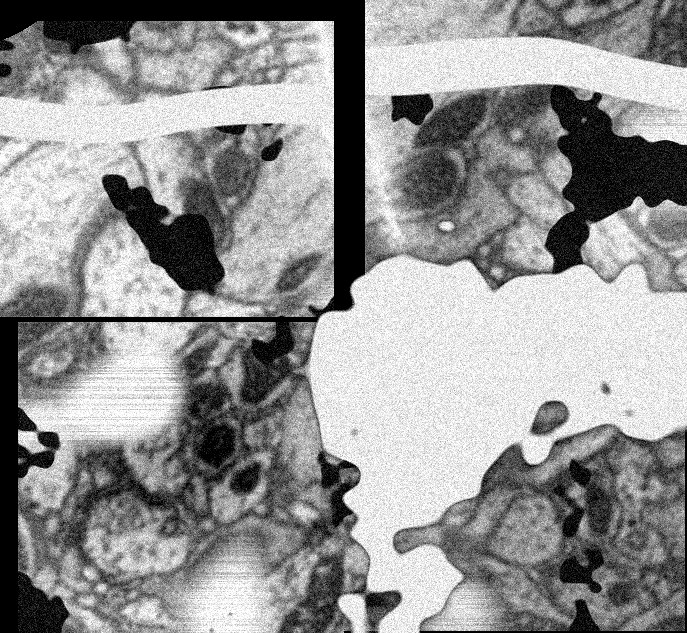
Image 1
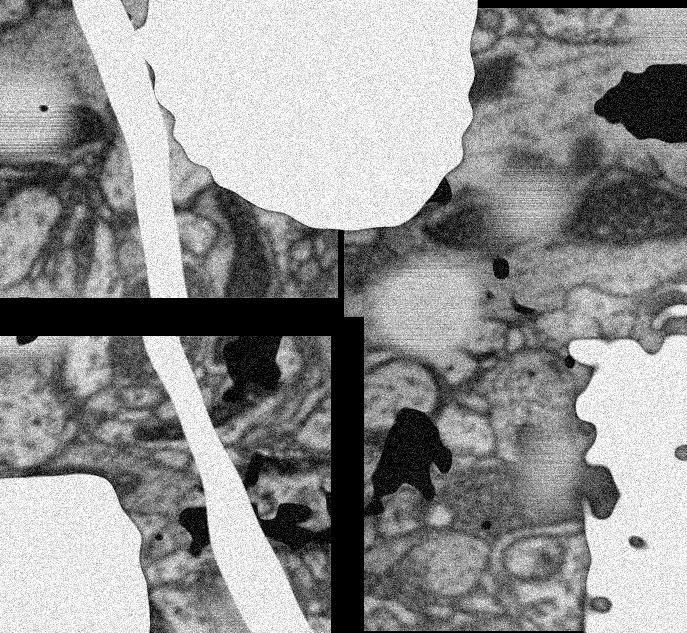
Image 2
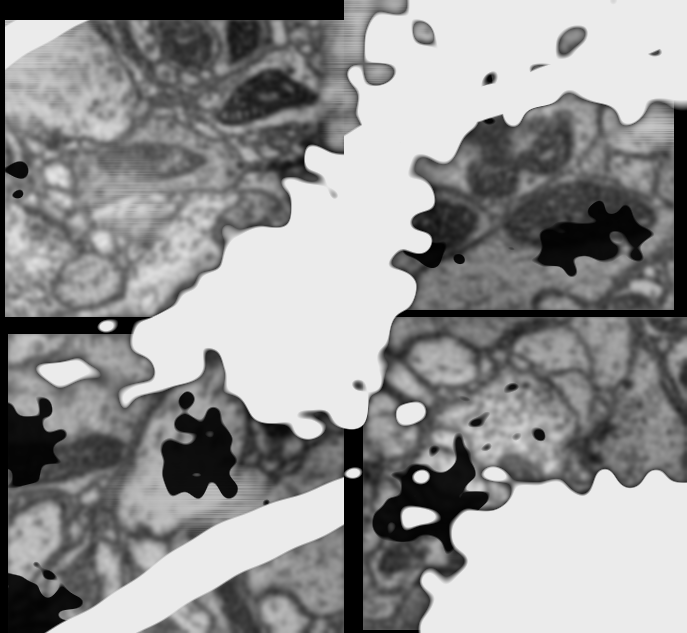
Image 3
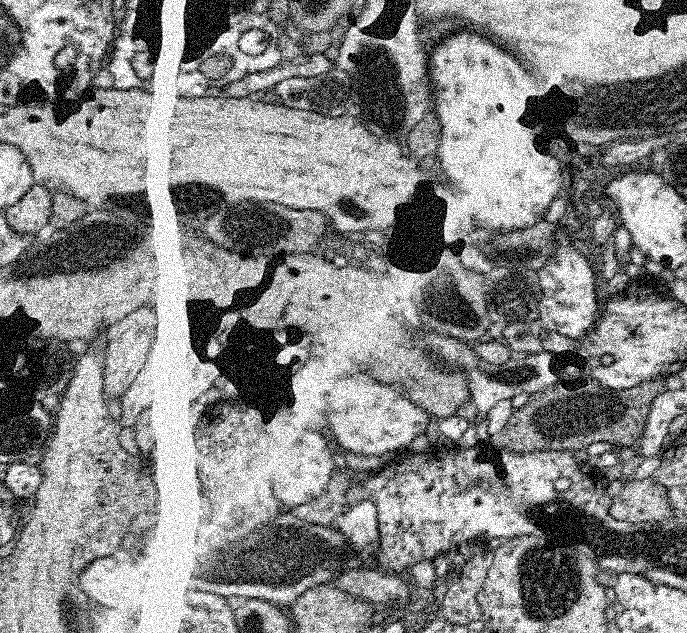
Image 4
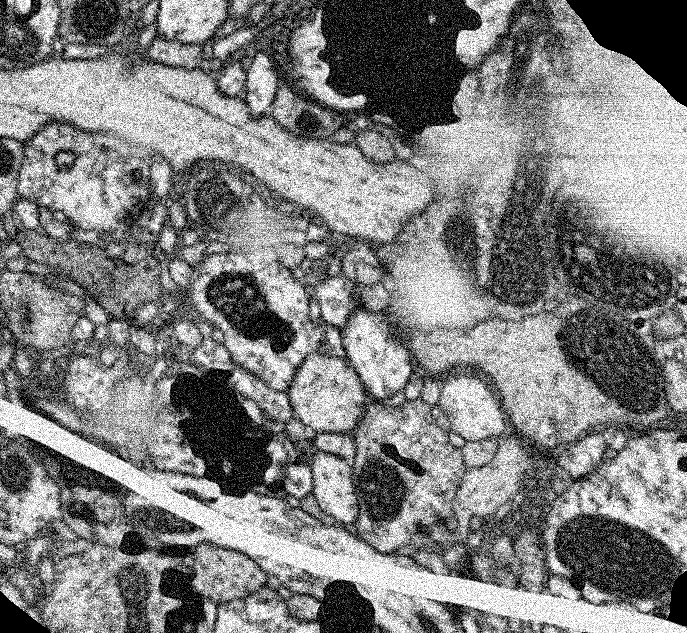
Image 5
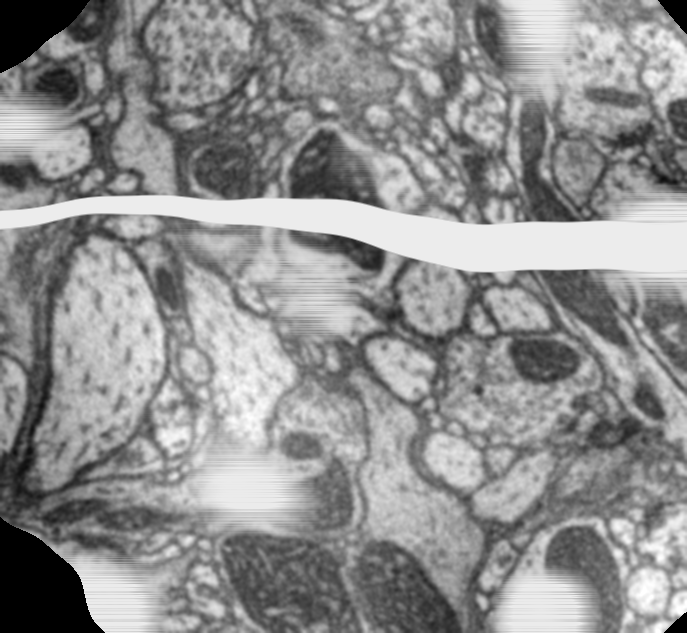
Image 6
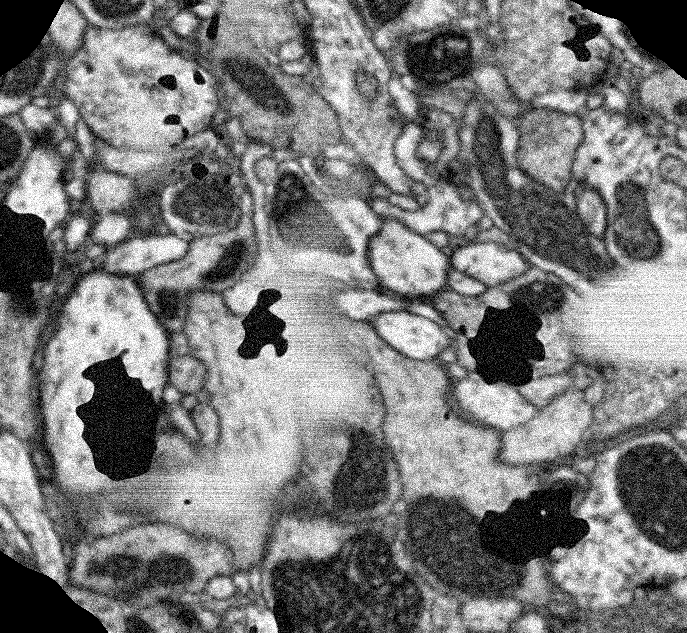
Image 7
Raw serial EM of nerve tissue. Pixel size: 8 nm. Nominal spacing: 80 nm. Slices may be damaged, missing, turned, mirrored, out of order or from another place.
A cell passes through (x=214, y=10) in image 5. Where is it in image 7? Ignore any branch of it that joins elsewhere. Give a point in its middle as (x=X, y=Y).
(x=34, y=204)

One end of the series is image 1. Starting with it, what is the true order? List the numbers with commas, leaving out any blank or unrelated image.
1, 4, 2, 3, 7, 6, 5

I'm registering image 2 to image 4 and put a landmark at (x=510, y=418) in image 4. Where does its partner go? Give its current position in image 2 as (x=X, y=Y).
(x=165, y=471)

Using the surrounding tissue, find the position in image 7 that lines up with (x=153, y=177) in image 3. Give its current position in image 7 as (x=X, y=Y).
(x=269, y=74)

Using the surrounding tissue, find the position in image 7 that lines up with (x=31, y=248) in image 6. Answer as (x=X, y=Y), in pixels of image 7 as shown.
(x=22, y=323)

